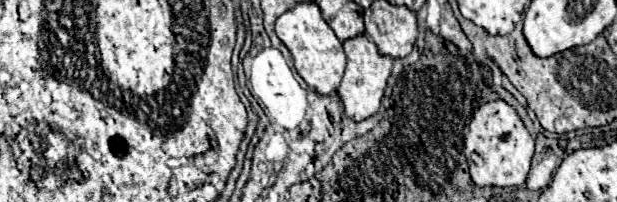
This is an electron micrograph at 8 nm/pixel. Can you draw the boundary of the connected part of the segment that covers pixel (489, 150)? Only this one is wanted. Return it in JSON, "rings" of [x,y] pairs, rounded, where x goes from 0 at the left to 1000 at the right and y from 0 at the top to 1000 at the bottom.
{"rings":[[[799,495],[770,545],[754,683],[754,772],[763,881],[773,921],[848,921],[864,782],[867,693],[848,624],[831,525],[815,495]]]}

